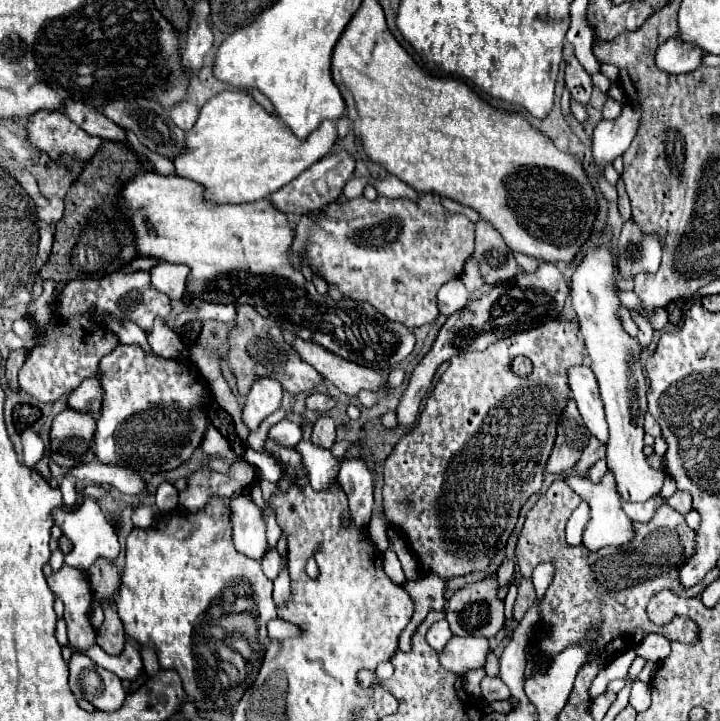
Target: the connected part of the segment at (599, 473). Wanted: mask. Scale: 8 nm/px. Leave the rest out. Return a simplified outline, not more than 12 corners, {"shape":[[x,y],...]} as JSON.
{"shape":[[600,459],[588,469],[586,479],[600,483],[606,473],[606,461]]}

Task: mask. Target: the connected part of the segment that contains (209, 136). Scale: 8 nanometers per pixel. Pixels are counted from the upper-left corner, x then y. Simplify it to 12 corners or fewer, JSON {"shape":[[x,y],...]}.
{"shape":[[234,89],[206,101],[172,157],[204,201],[266,199],[322,159]]}

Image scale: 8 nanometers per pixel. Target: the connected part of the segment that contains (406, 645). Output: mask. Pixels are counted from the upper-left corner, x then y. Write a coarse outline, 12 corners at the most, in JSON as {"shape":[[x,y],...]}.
{"shape":[[438,575],[406,581],[414,615],[400,633],[398,649],[410,649],[410,637],[428,611],[444,609],[446,581]]}

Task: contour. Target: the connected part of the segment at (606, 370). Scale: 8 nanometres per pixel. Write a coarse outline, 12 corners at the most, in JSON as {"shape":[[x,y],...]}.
{"shape":[[608,243],[570,285],[610,427],[608,469],[626,501],[660,493],[646,463],[642,347],[620,319]]}

